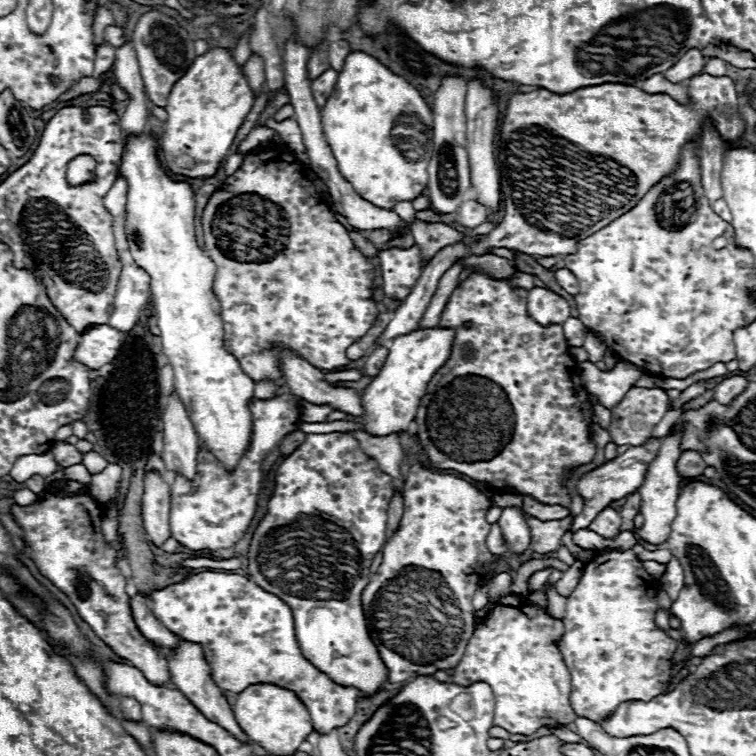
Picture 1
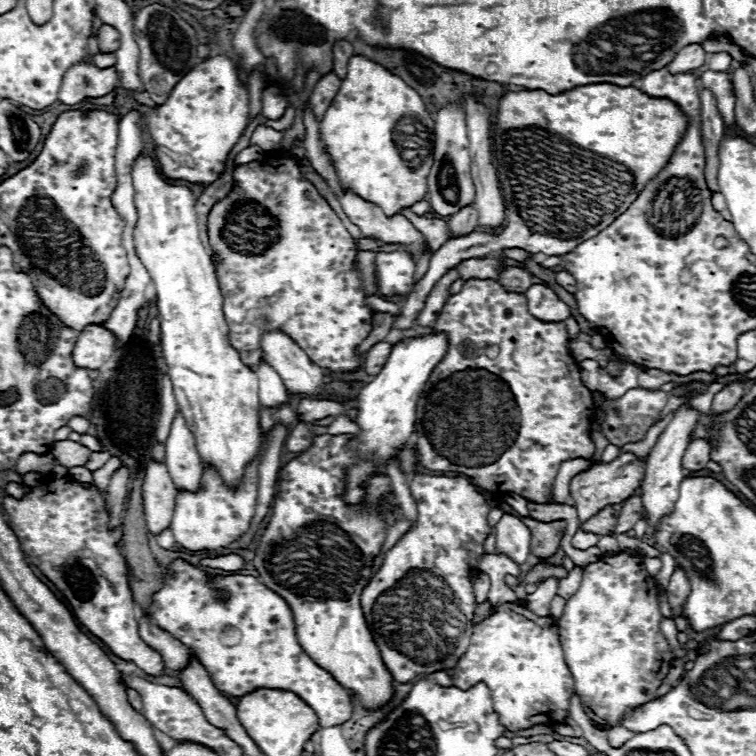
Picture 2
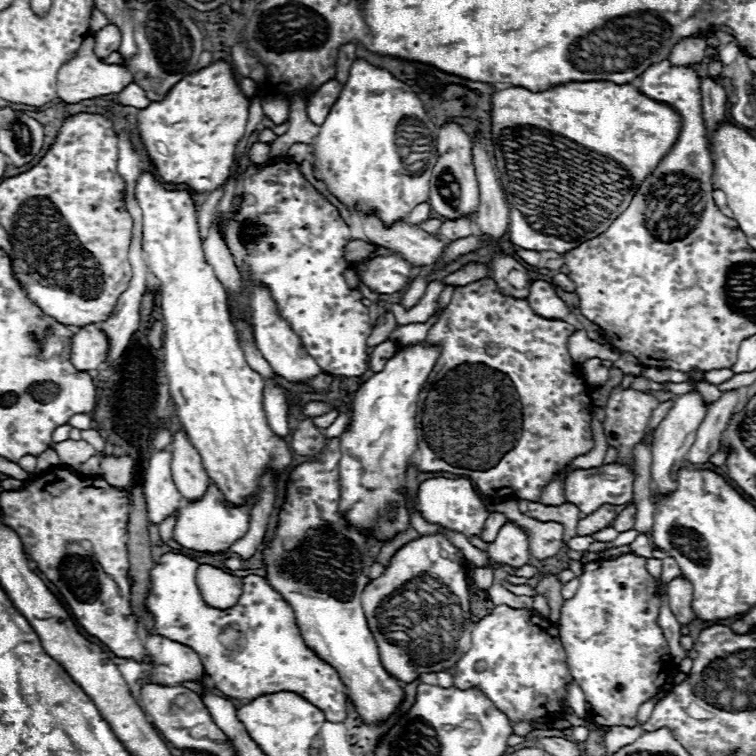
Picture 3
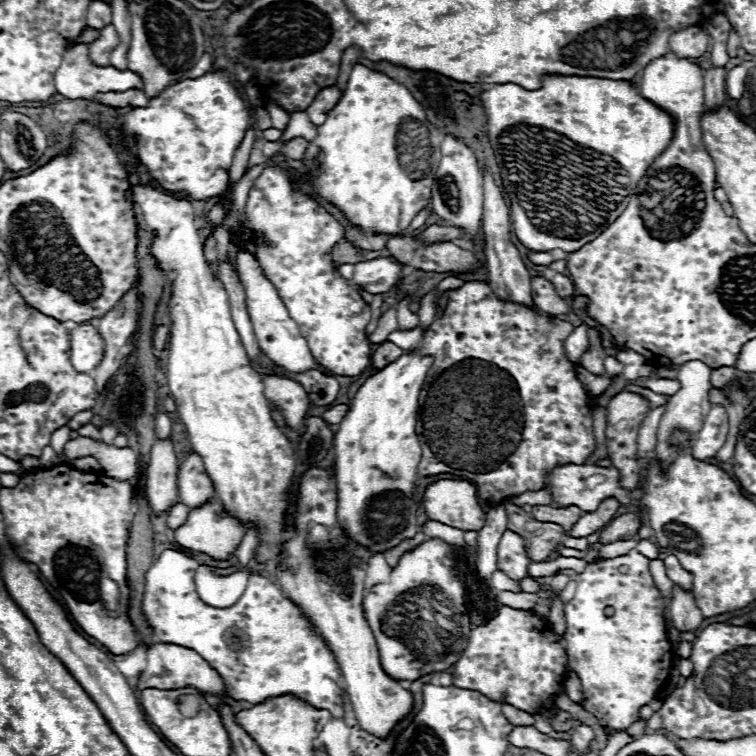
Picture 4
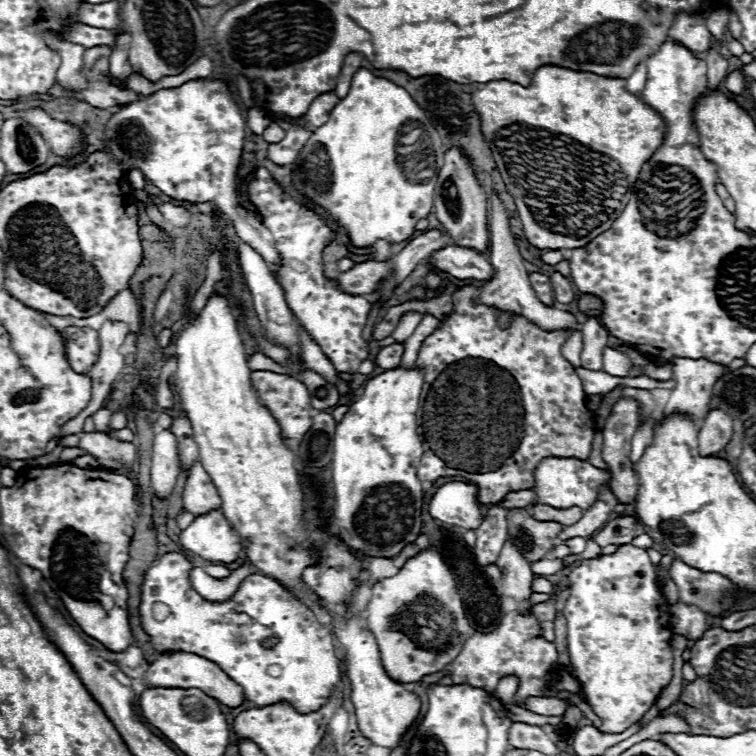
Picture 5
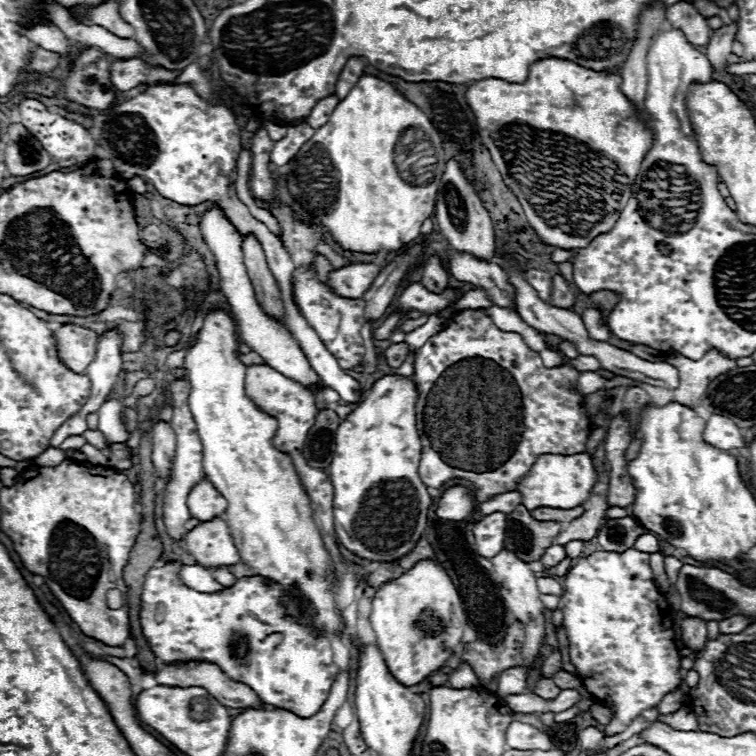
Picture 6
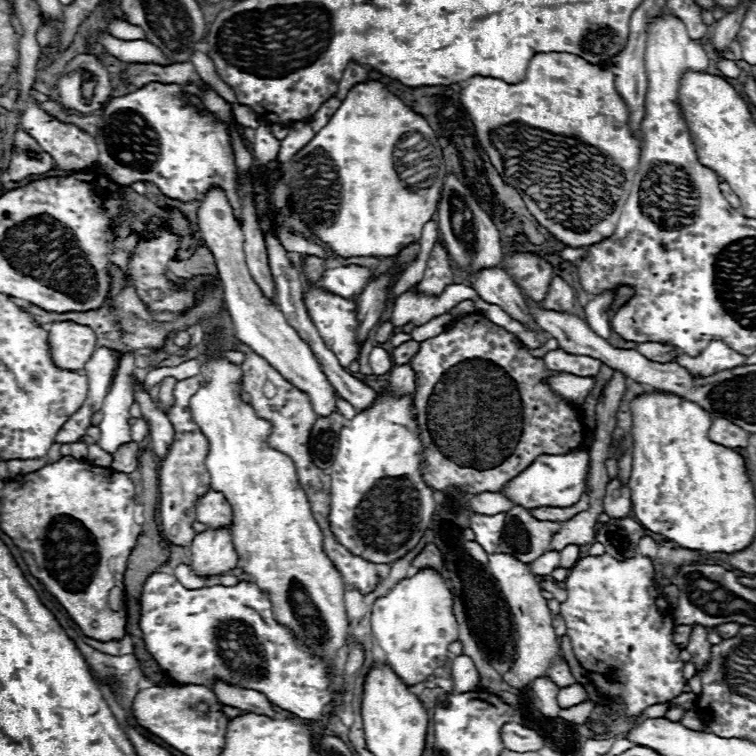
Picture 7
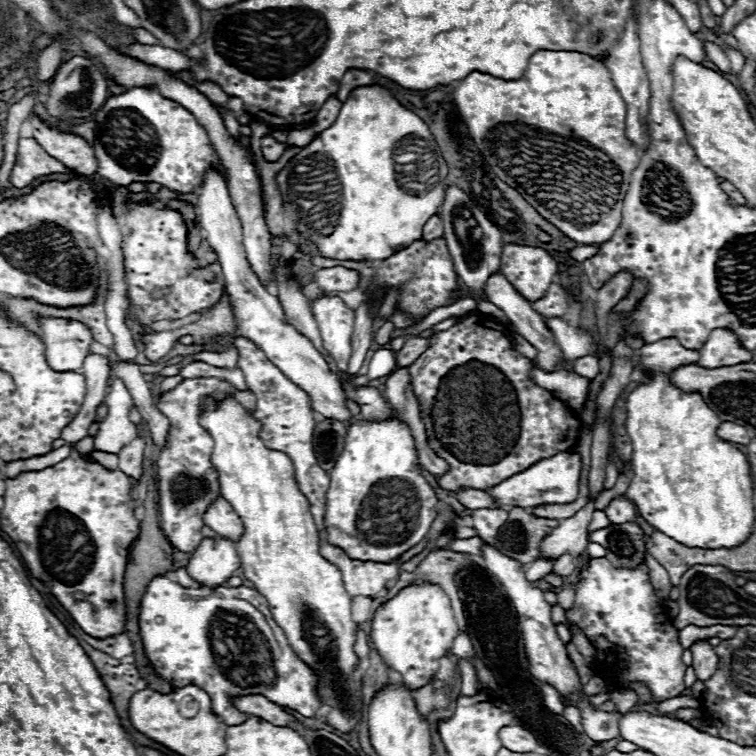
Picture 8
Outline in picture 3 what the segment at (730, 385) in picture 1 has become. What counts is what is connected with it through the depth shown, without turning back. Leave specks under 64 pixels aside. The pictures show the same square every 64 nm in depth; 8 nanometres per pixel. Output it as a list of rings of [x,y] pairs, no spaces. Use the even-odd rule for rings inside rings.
[[[728,390],[716,402],[710,404],[710,408],[706,412],[706,418],[696,432],[696,442],[688,450],[686,462],[694,464],[694,466],[700,466],[700,464],[708,462],[708,458],[712,454],[718,452],[720,434],[726,428],[726,422],[728,422],[730,414],[734,412],[734,406],[738,402],[736,394],[740,394],[740,392],[738,390]]]

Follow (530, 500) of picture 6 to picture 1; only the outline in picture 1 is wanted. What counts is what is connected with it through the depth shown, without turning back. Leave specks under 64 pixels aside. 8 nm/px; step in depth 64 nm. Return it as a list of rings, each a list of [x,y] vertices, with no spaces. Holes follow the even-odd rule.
[[[648,438],[646,444],[628,448],[624,454],[616,456],[614,460],[606,462],[604,466],[596,468],[594,472],[590,472],[590,474],[586,474],[584,478],[578,480],[578,492],[580,492],[580,496],[584,498],[584,504],[586,504],[586,506],[584,506],[584,510],[574,518],[574,522],[572,522],[572,526],[570,526],[570,532],[572,532],[572,534],[578,532],[580,528],[586,528],[586,526],[598,516],[598,512],[600,512],[602,508],[606,508],[612,500],[624,498],[626,494],[636,492],[636,490],[642,486],[642,482],[644,482],[644,478],[646,478],[646,474],[648,474],[648,466],[650,466],[650,462],[656,458],[656,454],[658,454],[658,450],[660,450],[660,446],[662,446],[662,440],[664,440],[664,438]]]

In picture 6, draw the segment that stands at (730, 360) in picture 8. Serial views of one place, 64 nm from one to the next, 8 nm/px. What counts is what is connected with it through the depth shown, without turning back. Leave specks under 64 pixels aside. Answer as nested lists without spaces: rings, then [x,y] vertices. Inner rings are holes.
[[[710,350],[700,360],[690,360],[682,354],[670,354],[668,362],[678,370],[680,376],[678,388],[667,390],[648,384],[643,384],[642,388],[658,405],[680,402],[692,410],[696,410],[702,404],[708,384],[720,374],[726,374],[726,370],[734,370],[736,366],[736,360],[728,360],[716,350]]]

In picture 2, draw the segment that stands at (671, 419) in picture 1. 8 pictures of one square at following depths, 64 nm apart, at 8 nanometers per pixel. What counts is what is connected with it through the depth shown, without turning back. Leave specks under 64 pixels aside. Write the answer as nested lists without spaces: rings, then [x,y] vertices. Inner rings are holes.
[[[710,384],[710,388],[708,388],[704,394],[696,394],[696,396],[692,396],[690,402],[688,402],[690,408],[694,408],[694,410],[698,410],[698,412],[708,412],[710,406],[712,406],[712,398],[714,398],[714,394],[720,392],[722,386],[724,386],[724,384]],[[673,412],[667,414],[662,420],[656,422],[656,424],[648,430],[646,436],[644,436],[640,442],[626,444],[621,448],[621,451],[632,452],[641,460],[646,460],[649,456],[650,450],[655,445],[658,437],[665,430],[666,424],[669,423],[673,415]]]

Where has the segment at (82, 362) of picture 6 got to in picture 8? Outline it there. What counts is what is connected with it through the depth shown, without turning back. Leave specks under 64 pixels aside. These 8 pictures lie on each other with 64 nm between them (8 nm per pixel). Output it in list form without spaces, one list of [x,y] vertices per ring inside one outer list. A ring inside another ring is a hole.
[[[44,318],[40,336],[46,346],[46,362],[58,372],[82,368],[84,358],[90,354],[90,344],[94,342],[86,324],[64,318]]]

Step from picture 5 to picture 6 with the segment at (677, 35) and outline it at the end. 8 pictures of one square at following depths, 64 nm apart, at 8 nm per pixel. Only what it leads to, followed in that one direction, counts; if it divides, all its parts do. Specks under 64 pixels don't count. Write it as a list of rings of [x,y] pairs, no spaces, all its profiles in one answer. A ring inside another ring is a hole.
[[[678,2],[674,6],[668,8],[668,14],[666,14],[668,22],[672,28],[680,28],[682,34],[686,36],[686,40],[692,44],[692,46],[706,46],[710,36],[712,36],[712,30],[708,28],[706,24],[706,18],[688,2]]]

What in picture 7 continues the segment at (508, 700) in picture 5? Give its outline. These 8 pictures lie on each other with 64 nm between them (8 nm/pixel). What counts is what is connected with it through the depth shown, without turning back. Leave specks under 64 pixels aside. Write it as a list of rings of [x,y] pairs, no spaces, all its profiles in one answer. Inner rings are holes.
[[[492,554],[488,558],[488,568],[490,568],[490,574],[498,582],[500,592],[506,598],[506,604],[510,606],[510,610],[514,614],[514,620],[518,624],[518,632],[520,632],[518,658],[510,666],[510,670],[502,676],[504,684],[508,684],[510,688],[522,690],[532,680],[536,680],[538,676],[548,676],[558,688],[568,688],[568,686],[576,684],[576,678],[572,676],[568,664],[564,660],[556,658],[558,636],[552,630],[552,614],[546,606],[546,600],[542,598],[542,590],[536,582],[536,576],[528,570],[528,566],[524,562],[516,560],[510,554]]]

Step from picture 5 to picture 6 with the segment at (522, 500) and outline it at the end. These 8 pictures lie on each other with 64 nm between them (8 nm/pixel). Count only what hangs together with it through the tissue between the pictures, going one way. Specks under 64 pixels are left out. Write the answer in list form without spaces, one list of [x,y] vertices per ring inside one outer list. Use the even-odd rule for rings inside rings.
[[[506,492],[506,494],[500,494],[500,496],[494,496],[492,500],[488,500],[488,502],[480,502],[480,504],[476,504],[478,506],[478,510],[482,512],[482,514],[492,514],[492,512],[510,512],[510,510],[514,510],[514,506],[518,506],[518,504],[522,504],[522,494],[518,494],[518,492]]]

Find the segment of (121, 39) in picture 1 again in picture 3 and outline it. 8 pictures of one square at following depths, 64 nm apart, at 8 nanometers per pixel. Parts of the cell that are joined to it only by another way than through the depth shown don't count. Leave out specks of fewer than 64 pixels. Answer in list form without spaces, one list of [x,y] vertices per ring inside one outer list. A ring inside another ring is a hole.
[[[108,24],[94,34],[94,40],[96,40],[96,44],[94,44],[96,56],[106,58],[108,54],[112,54],[120,48],[120,30],[116,26]]]

